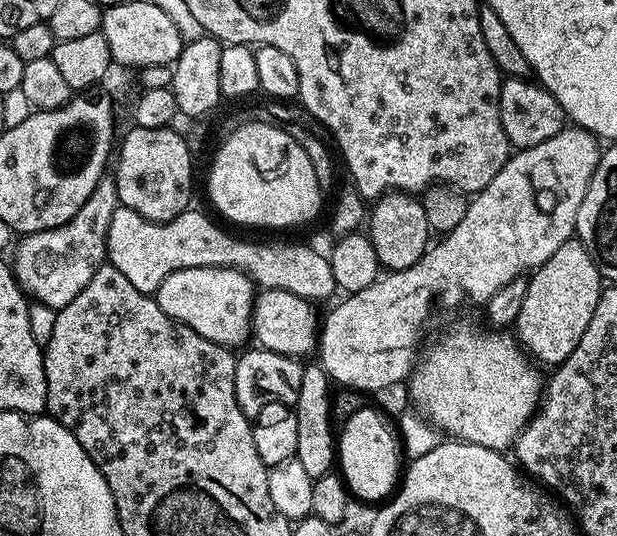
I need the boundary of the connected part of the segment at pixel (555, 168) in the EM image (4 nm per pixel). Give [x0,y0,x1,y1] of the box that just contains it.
[317,128,600,392]

